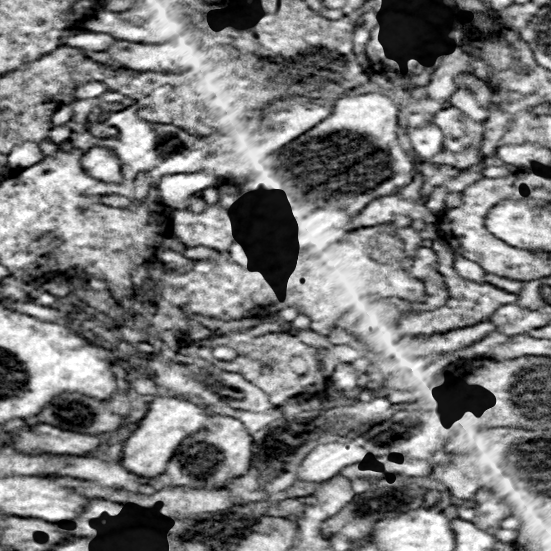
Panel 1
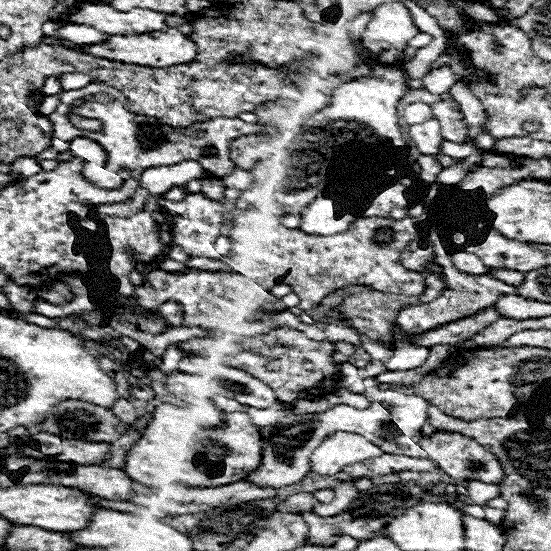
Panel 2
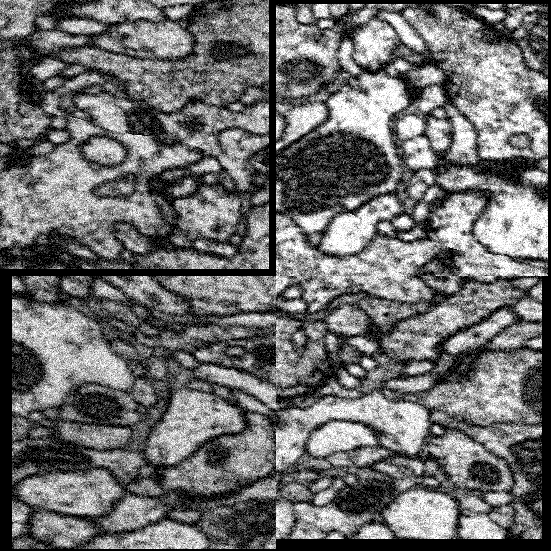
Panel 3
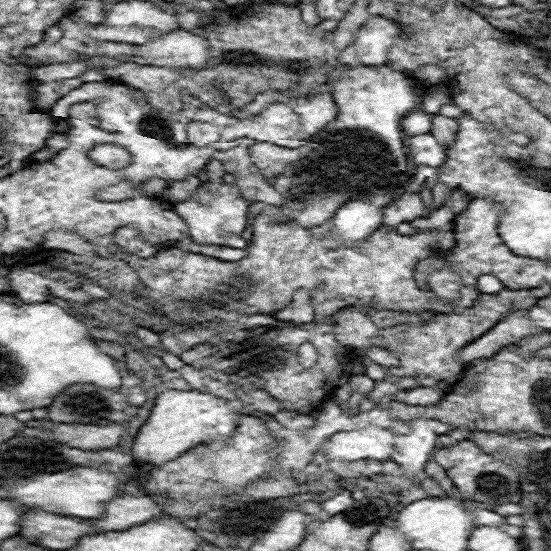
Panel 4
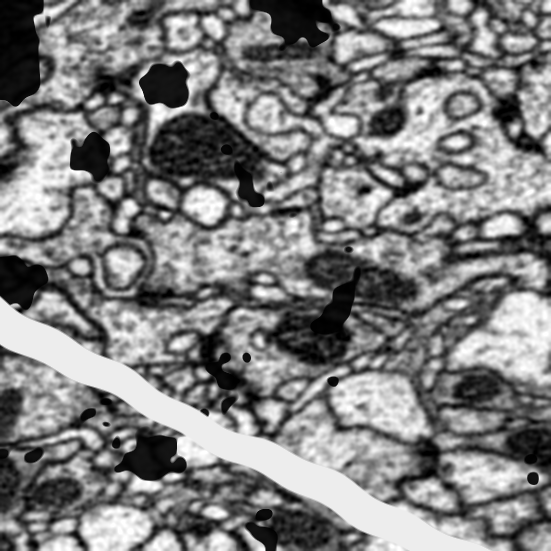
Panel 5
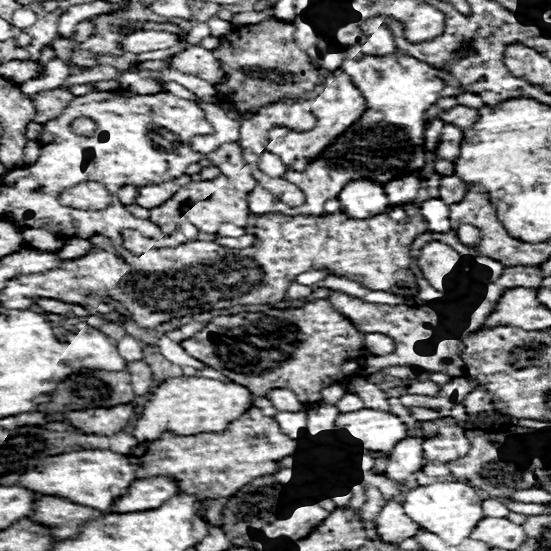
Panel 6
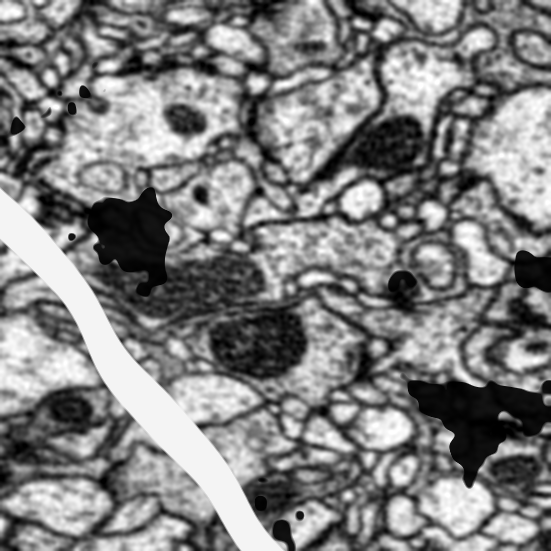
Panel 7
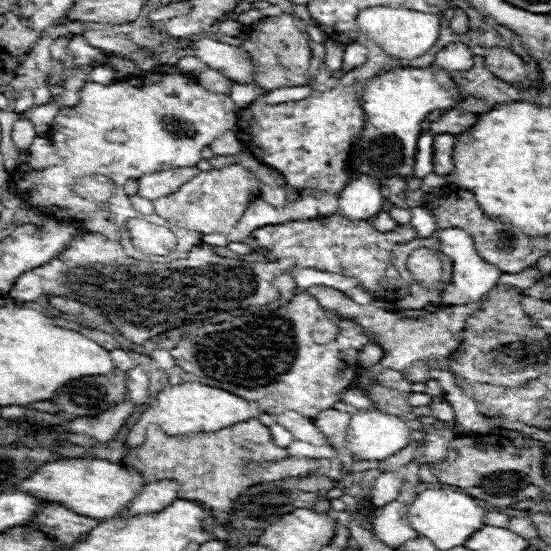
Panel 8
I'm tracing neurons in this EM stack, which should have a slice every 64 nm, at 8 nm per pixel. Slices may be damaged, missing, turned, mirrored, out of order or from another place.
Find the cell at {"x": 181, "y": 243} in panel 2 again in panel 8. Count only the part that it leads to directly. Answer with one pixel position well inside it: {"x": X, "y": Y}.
{"x": 214, "y": 201}

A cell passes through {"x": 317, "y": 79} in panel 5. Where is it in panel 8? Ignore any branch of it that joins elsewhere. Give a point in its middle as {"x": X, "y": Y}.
{"x": 277, "y": 49}

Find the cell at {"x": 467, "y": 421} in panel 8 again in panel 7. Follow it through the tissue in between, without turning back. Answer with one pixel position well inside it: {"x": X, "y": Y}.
{"x": 428, "y": 336}

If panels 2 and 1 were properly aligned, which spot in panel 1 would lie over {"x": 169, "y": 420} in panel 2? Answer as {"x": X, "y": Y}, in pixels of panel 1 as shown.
{"x": 165, "y": 410}

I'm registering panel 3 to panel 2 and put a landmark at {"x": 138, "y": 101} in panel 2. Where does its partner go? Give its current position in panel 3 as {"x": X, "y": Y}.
{"x": 131, "y": 93}

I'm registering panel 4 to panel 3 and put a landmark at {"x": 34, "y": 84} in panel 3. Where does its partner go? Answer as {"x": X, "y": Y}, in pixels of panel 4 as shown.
{"x": 43, "y": 92}

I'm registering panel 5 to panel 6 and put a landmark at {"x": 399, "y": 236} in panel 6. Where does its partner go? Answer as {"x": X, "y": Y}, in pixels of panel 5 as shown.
{"x": 166, "y": 236}

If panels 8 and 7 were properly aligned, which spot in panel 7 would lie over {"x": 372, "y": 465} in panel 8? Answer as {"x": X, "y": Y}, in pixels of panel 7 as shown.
{"x": 383, "y": 455}

